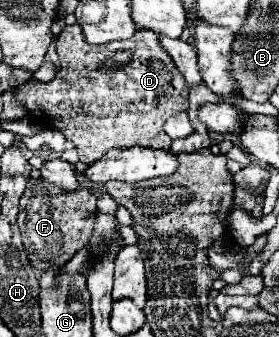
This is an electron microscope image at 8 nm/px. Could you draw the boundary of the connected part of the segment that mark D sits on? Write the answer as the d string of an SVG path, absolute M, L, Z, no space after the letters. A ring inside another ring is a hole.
M80 24L66 26L56 38L56 52L60 58L60 70L56 78L48 84L44 82L26 82L18 88L18 100L28 112L42 122L44 126L60 130L66 140L78 148L80 162L92 164L100 160L106 152L114 148L142 146L144 148L169 150L172 139L163 131L163 125L170 116L188 110L188 86L180 78L180 70L160 46L152 30L138 30L132 38L124 42L108 42L104 46L92 46L84 42Z

